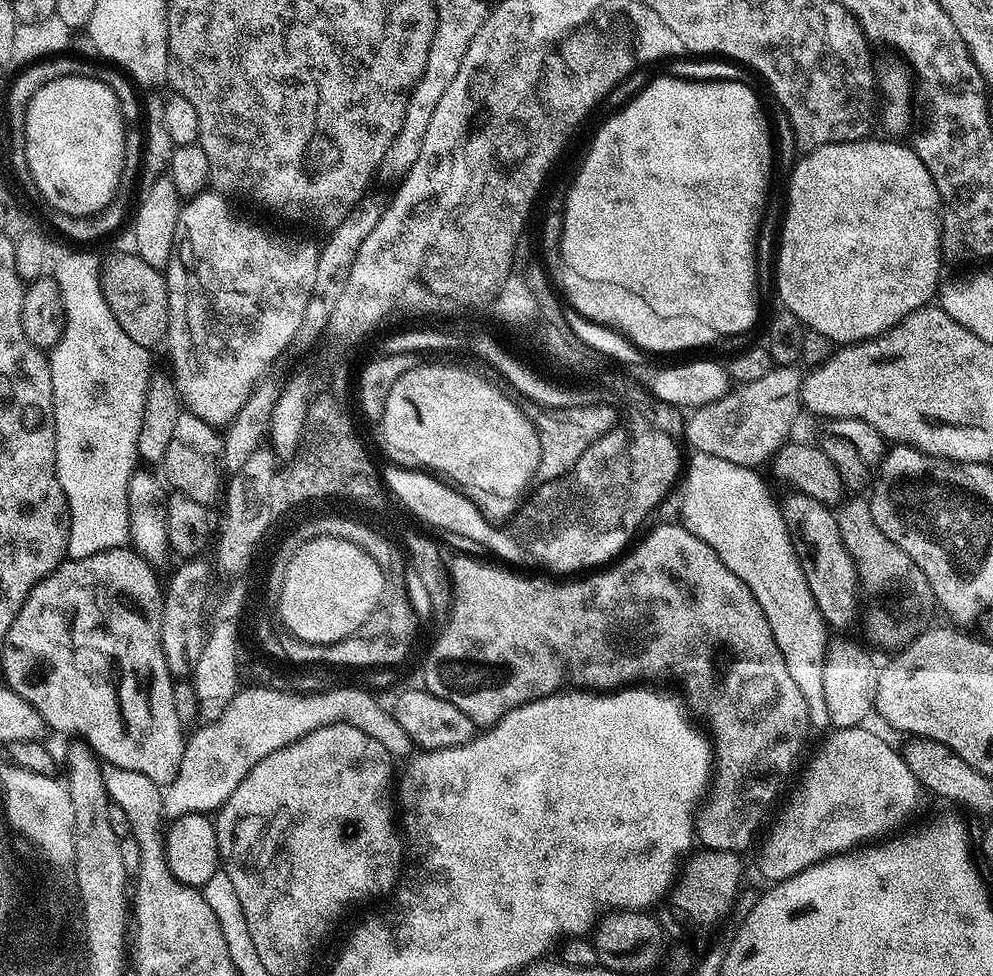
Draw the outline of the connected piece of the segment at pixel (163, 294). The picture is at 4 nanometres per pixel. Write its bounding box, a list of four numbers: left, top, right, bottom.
[100,251,168,350]

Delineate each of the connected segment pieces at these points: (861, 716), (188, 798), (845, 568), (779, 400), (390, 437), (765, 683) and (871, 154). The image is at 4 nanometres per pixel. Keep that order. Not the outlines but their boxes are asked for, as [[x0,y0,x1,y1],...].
[[822,639,879,729],[163,684,414,820],[782,491,858,629],[684,366,802,469],[382,364,540,494],[429,522,810,854],[776,138,942,346]]

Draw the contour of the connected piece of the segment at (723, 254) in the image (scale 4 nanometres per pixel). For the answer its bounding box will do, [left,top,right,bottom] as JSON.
[560,74,772,338]

